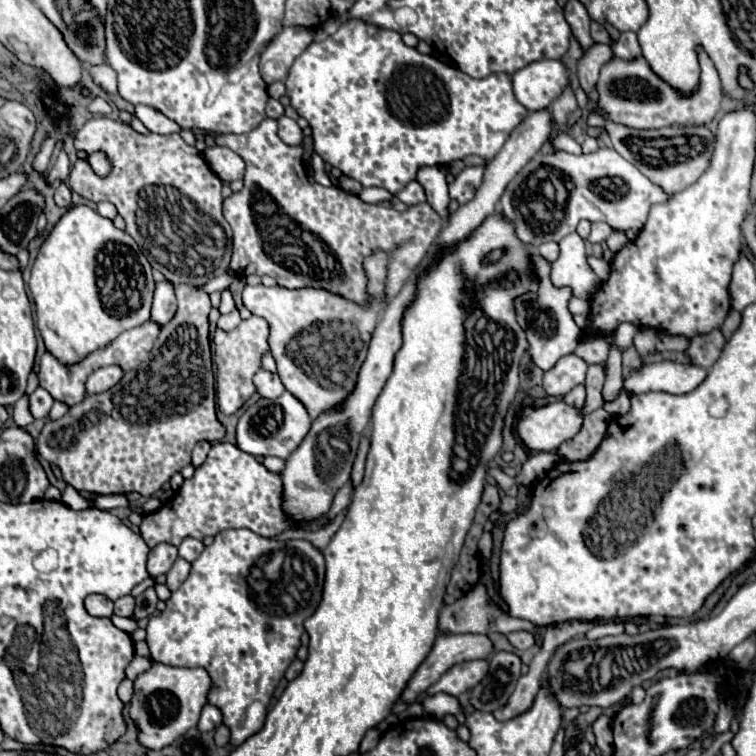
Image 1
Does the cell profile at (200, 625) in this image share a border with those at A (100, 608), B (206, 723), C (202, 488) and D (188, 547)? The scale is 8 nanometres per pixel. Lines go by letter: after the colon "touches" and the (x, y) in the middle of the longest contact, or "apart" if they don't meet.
A: apart
B: touches (218, 709)
C: touches (247, 528)
D: touches (199, 555)

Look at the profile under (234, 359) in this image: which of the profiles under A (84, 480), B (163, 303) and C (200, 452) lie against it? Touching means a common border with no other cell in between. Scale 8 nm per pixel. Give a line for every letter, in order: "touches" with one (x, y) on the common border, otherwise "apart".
A: touches (214, 371)
B: apart
C: apart

